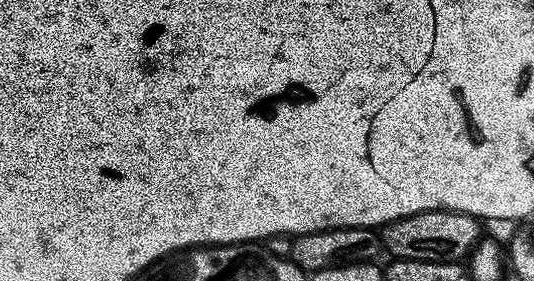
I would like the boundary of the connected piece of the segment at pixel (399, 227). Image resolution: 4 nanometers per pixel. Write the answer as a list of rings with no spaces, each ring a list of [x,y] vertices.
[[[431,209],[425,213],[415,213],[402,219],[394,219],[390,223],[379,226],[380,244],[389,258],[422,259],[423,261],[437,261],[450,263],[463,262],[472,250],[480,244],[481,218],[472,217],[469,213],[459,213],[449,209]]]

